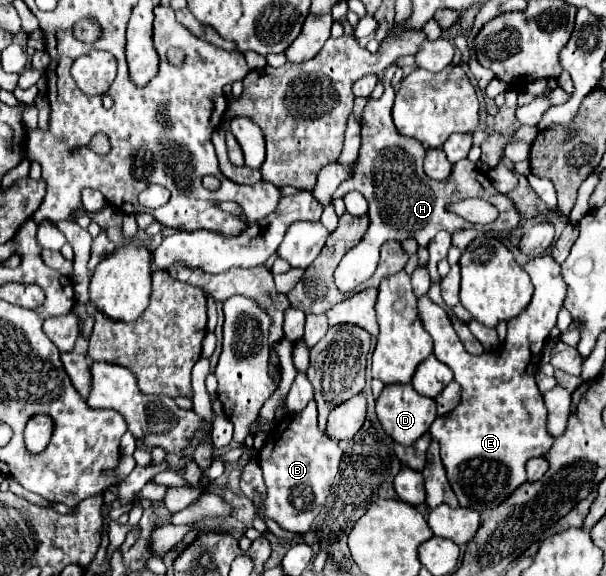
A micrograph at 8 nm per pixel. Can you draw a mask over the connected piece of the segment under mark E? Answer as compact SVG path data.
M550 254L532 258L524 270L534 284L532 302L522 316L508 322L506 342L482 356L464 350L444 308L436 306L428 296L418 300L418 318L434 340L434 356L454 372L454 380L462 388L460 404L450 414L438 416L428 432L440 444L440 458L460 506L478 512L496 508L524 484L526 462L534 456L544 456L554 442L546 428L546 406L534 382L534 360L556 326L560 304L566 298L566 284L560 276L560 264Z

